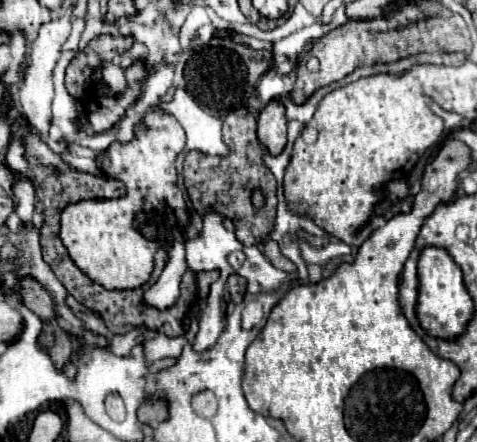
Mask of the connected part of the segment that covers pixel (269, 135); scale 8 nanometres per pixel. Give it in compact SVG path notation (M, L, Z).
M270 102L258 116L258 140L272 156L278 156L286 146L286 122L280 102Z

